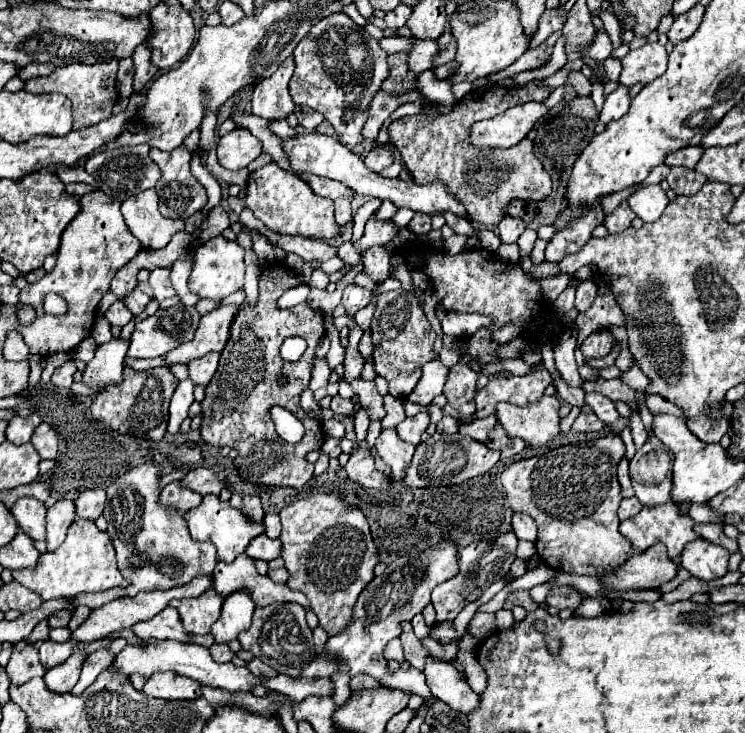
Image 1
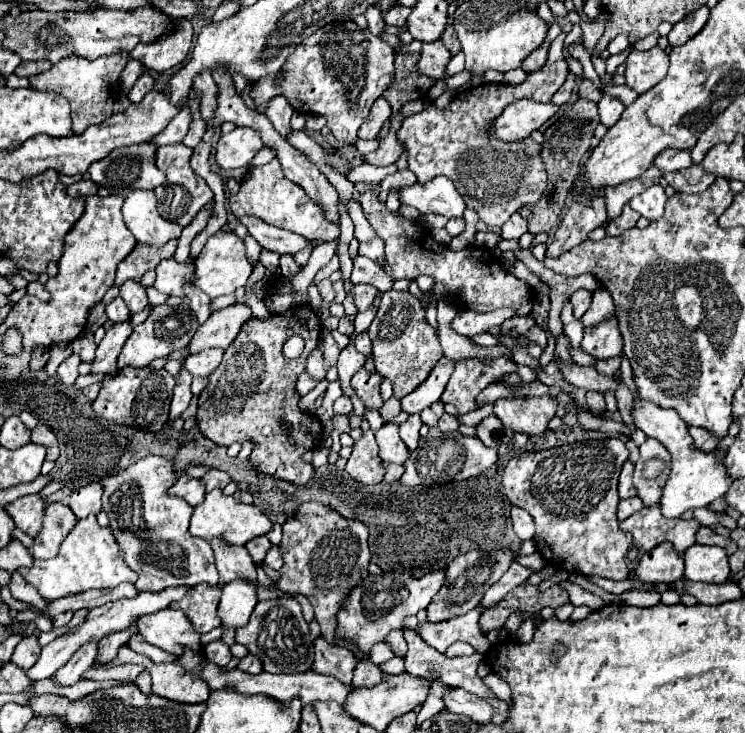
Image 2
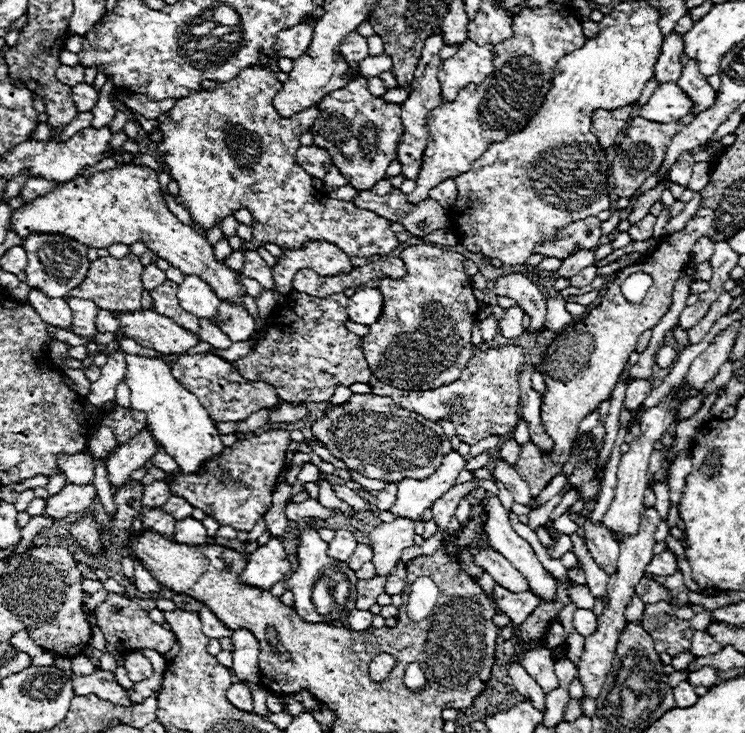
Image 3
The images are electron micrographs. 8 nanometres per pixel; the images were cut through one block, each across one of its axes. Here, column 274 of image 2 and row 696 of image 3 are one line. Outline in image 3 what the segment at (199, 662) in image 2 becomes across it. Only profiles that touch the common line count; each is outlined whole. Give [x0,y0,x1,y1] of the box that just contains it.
[674,682,698,708]

